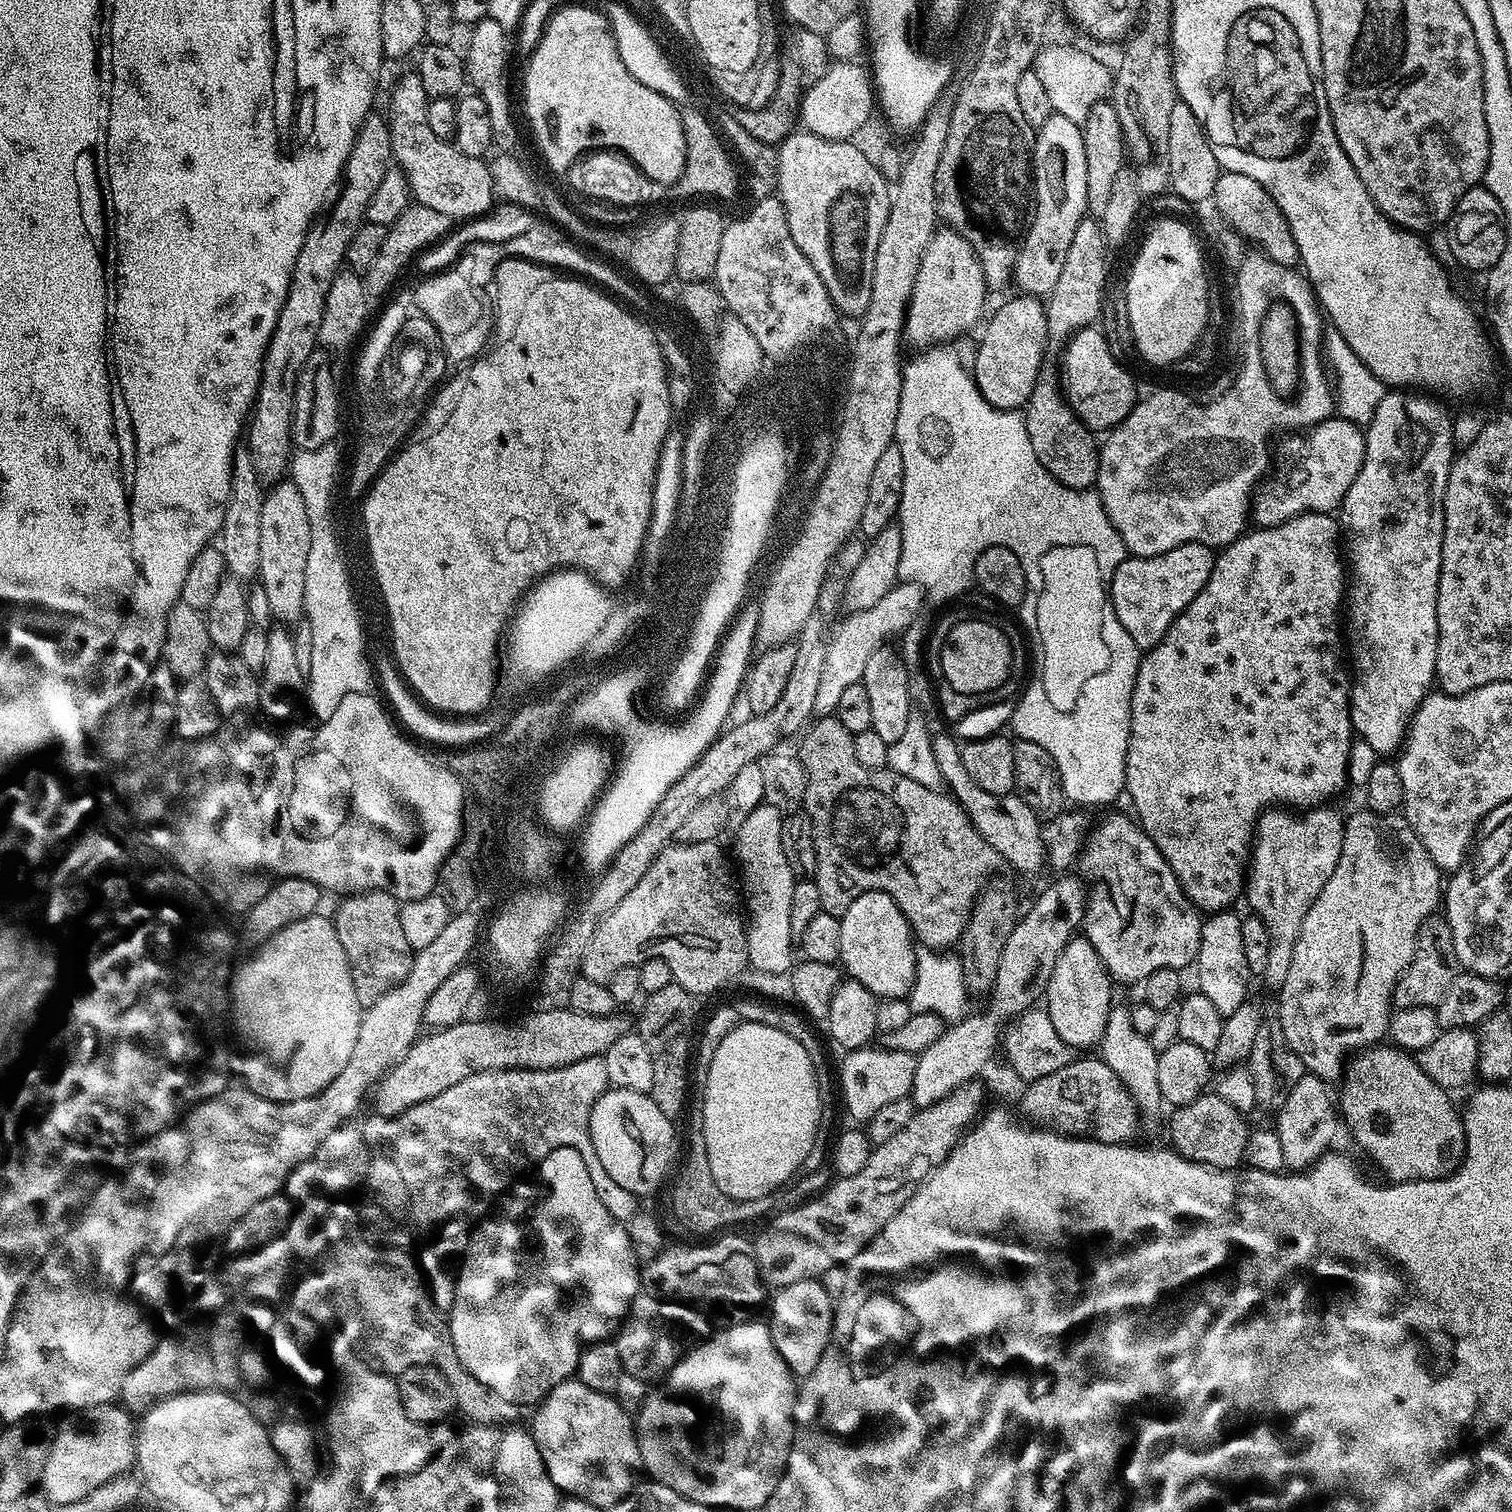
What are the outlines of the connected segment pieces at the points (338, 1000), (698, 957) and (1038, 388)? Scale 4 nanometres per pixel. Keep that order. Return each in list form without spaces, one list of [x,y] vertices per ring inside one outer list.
[[[323,914],[290,922],[261,944],[264,945],[249,960],[235,965],[230,977],[230,1020],[236,1023],[249,1048],[243,1083],[254,1094],[271,1100],[316,1096],[342,1074],[342,1066],[346,1066],[354,1042],[358,1042],[362,1009],[358,994],[354,994],[346,950],[338,942],[335,923]]]
[[[673,842],[667,844],[650,862],[650,870],[640,879],[638,886],[614,906],[607,916],[596,926],[596,933],[584,951],[579,971],[590,982],[607,984],[618,970],[626,966],[639,966],[649,958],[662,958],[670,966],[673,981],[681,984],[688,992],[703,998],[707,992],[723,986],[732,980],[748,964],[748,933],[746,916],[742,911],[742,896],[738,884],[732,881],[732,872],[728,869],[728,860],[724,857],[721,845],[710,842]]]
[[[1047,378],[1037,380],[1022,415],[1026,434],[1030,434],[1030,446],[1034,446],[1038,462],[1046,466],[1048,473],[1067,488],[1091,489],[1096,482],[1100,461],[1098,440],[1092,437],[1095,436],[1093,429],[1087,428],[1064,401],[1059,387]]]

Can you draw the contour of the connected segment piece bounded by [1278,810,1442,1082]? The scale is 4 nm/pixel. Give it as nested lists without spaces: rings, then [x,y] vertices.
[[[1363,811],[1347,817],[1338,866],[1334,866],[1322,894],[1302,918],[1302,930],[1298,942],[1294,942],[1294,962],[1290,962],[1286,982],[1278,990],[1284,1043],[1302,1058],[1311,1075],[1329,1082],[1341,1079],[1349,1054],[1387,1037],[1392,991],[1410,958],[1414,958],[1418,926],[1442,904],[1442,873],[1403,815]]]

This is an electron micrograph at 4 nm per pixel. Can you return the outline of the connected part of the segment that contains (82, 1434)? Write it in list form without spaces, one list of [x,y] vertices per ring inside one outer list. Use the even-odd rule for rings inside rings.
[[[119,1403],[99,1404],[93,1408],[81,1408],[69,1420],[64,1420],[56,1428],[52,1440],[48,1444],[46,1466],[40,1475],[39,1487],[49,1505],[78,1502],[78,1498],[86,1498],[90,1490],[102,1486],[102,1482],[110,1482],[110,1478],[123,1476],[136,1463],[136,1430],[133,1413]]]

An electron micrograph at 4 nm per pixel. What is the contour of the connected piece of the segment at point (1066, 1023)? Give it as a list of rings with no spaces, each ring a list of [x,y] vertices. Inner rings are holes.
[[[1077,934],[1072,937],[1070,942],[1066,942],[1066,946],[1054,962],[1046,989],[1046,1001],[1048,1000],[1046,1011],[1050,1022],[1054,1022],[1054,1030],[1058,1030],[1058,1038],[1062,1038],[1062,1042],[1069,1044],[1073,1050],[1095,1049],[1099,1045],[1106,1030],[1108,1015],[1114,1006],[1112,987],[1114,987],[1114,981],[1104,969],[1102,958],[1098,958],[1098,950],[1094,950],[1094,946],[1090,946],[1090,942],[1085,936]]]

